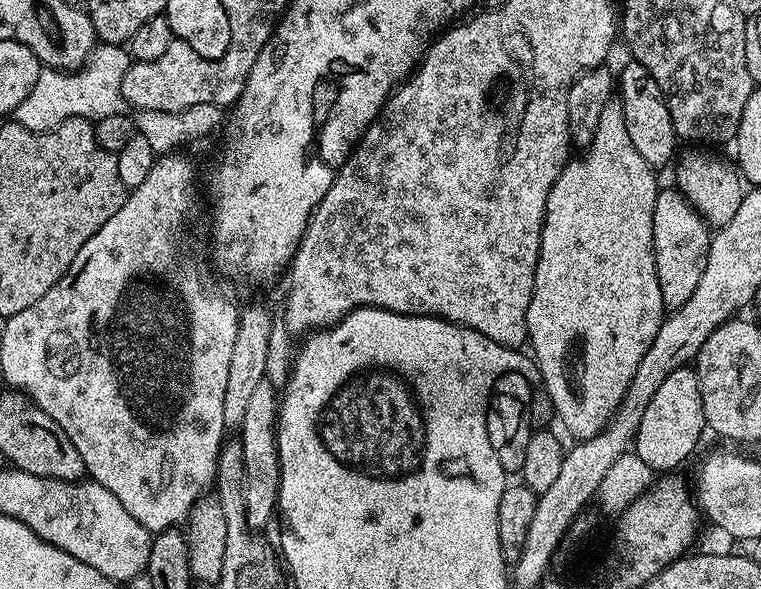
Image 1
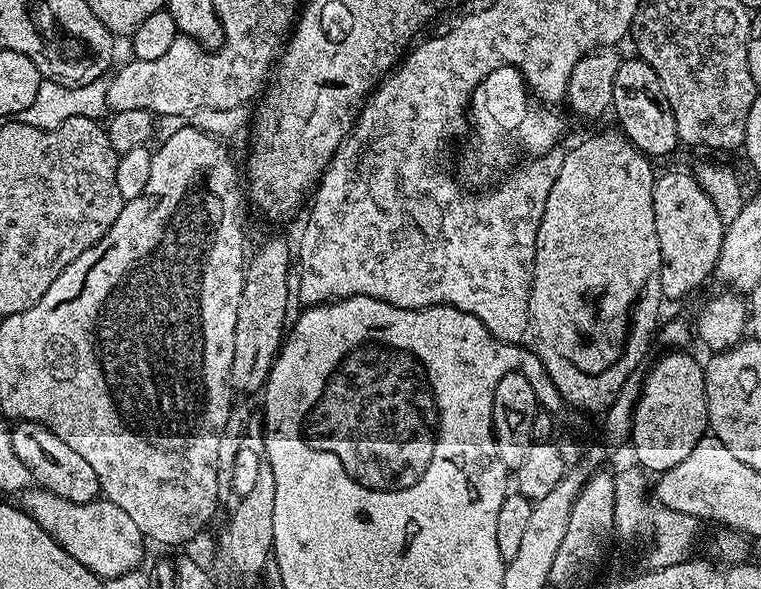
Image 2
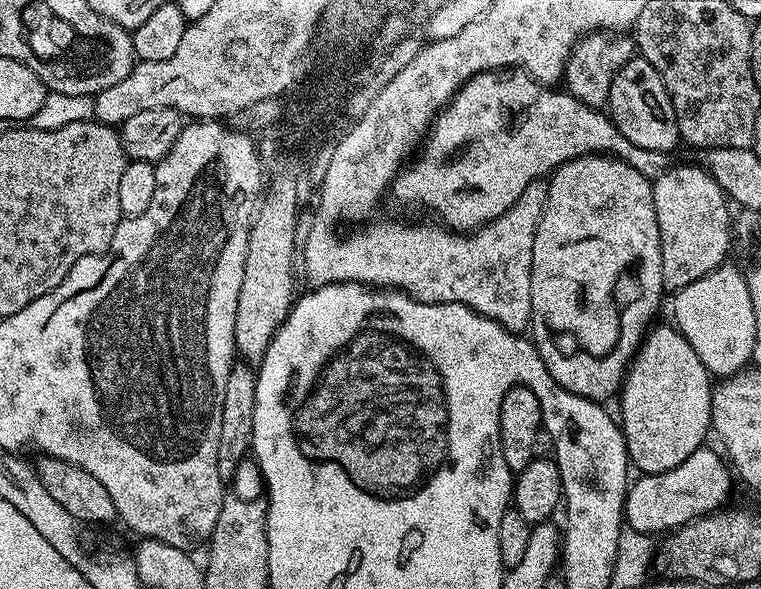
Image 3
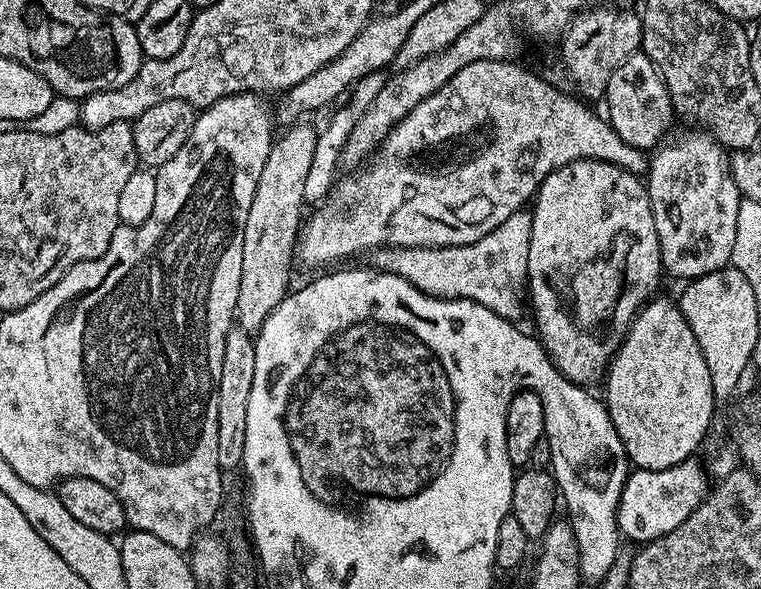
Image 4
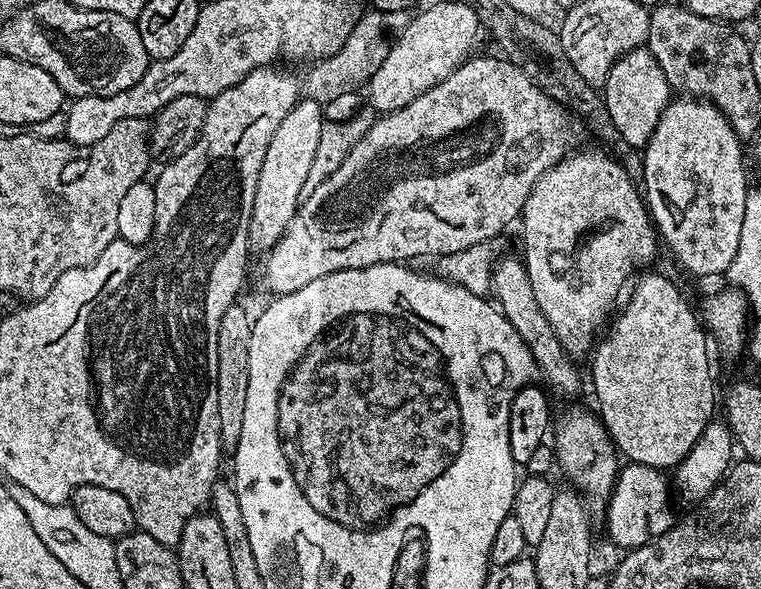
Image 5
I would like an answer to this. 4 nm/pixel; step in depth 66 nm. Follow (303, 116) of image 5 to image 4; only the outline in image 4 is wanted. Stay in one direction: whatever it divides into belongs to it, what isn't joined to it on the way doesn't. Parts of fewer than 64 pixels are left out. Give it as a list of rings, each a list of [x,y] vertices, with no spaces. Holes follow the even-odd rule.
[[[297,122],[277,135],[272,141],[272,149],[266,158],[266,166],[262,170],[262,178],[258,178],[258,186],[254,190],[254,202],[250,202],[250,214],[246,214],[246,230],[242,238],[242,282],[238,286],[238,302],[236,303],[235,321],[239,327],[256,334],[260,327],[270,318],[279,304],[290,291],[288,279],[292,276],[292,264],[296,252],[296,238],[300,234],[300,226],[306,216],[306,203],[303,191],[306,174],[309,173],[310,162],[313,161],[317,129],[306,122]]]

